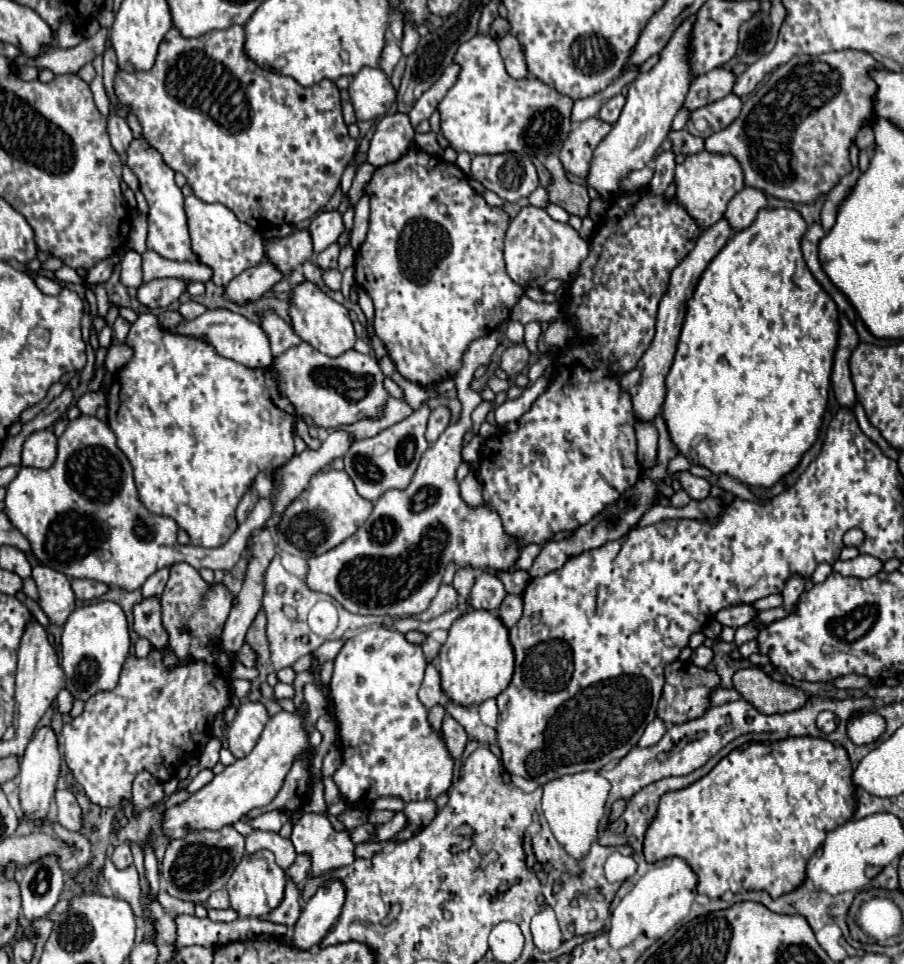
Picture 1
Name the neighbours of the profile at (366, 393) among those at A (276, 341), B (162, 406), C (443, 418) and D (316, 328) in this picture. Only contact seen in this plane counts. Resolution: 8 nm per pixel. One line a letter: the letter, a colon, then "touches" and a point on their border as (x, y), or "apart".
A: touches (286, 351)
B: touches (281, 393)
C: apart
D: touches (325, 353)

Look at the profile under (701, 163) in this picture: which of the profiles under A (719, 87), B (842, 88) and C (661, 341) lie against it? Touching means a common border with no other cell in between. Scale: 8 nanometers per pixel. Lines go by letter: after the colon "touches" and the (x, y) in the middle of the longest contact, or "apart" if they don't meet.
A: apart
B: touches (733, 157)
C: touches (712, 223)

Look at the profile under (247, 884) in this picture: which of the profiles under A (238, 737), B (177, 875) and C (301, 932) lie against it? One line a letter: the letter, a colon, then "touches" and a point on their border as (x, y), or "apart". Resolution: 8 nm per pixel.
A: apart
B: touches (234, 869)
C: apart

